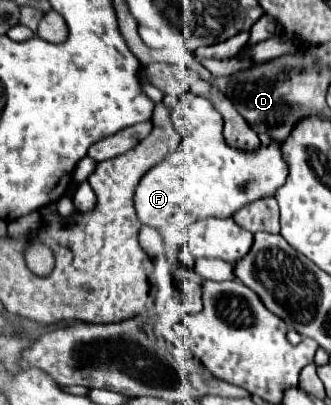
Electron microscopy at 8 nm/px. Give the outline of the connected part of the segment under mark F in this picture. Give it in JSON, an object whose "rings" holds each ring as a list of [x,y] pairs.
{"rings":[[[184,93],[170,113],[172,113],[172,123],[178,129],[182,141],[174,153],[166,155],[164,161],[160,161],[156,167],[152,167],[140,179],[134,201],[136,201],[136,211],[138,211],[140,221],[144,225],[154,227],[164,237],[166,247],[170,251],[176,251],[186,245],[186,239],[188,239],[186,233],[194,221],[198,221],[202,217],[210,217],[210,215],[212,217],[230,217],[238,209],[242,209],[258,199],[274,197],[276,191],[286,183],[288,163],[284,161],[282,151],[280,151],[282,141],[272,139],[268,147],[260,145],[256,151],[240,151],[240,149],[226,145],[226,141],[222,137],[222,115],[212,107],[212,103],[206,97],[200,97],[194,93]]]}

